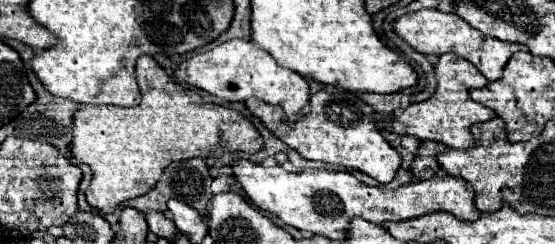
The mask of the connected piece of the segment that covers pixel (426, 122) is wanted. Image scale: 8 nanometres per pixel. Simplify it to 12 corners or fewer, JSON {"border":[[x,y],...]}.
{"border":[[456,54],[434,64],[436,92],[384,120],[386,130],[448,148],[496,114],[468,96],[488,80]]}

